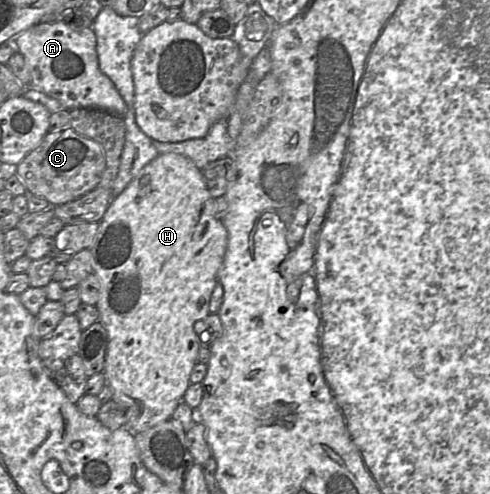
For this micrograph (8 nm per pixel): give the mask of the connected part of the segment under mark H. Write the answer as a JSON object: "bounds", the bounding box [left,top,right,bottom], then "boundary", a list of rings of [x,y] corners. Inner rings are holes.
{"bounds":[90,154,226,433],"boundary":[[[159,154],[154,160],[143,167],[139,174],[129,183],[124,191],[110,202],[96,234],[90,251],[93,255],[93,273],[100,283],[100,298],[95,305],[99,311],[99,321],[108,333],[108,348],[104,374],[106,384],[113,389],[113,400],[125,407],[127,412],[127,428],[133,433],[139,433],[171,419],[173,411],[180,402],[190,384],[190,374],[198,362],[199,339],[194,331],[194,325],[204,320],[209,313],[209,301],[215,285],[219,282],[221,268],[226,250],[226,231],[224,220],[214,215],[214,199],[209,193],[202,170],[188,158],[176,154]]]}

